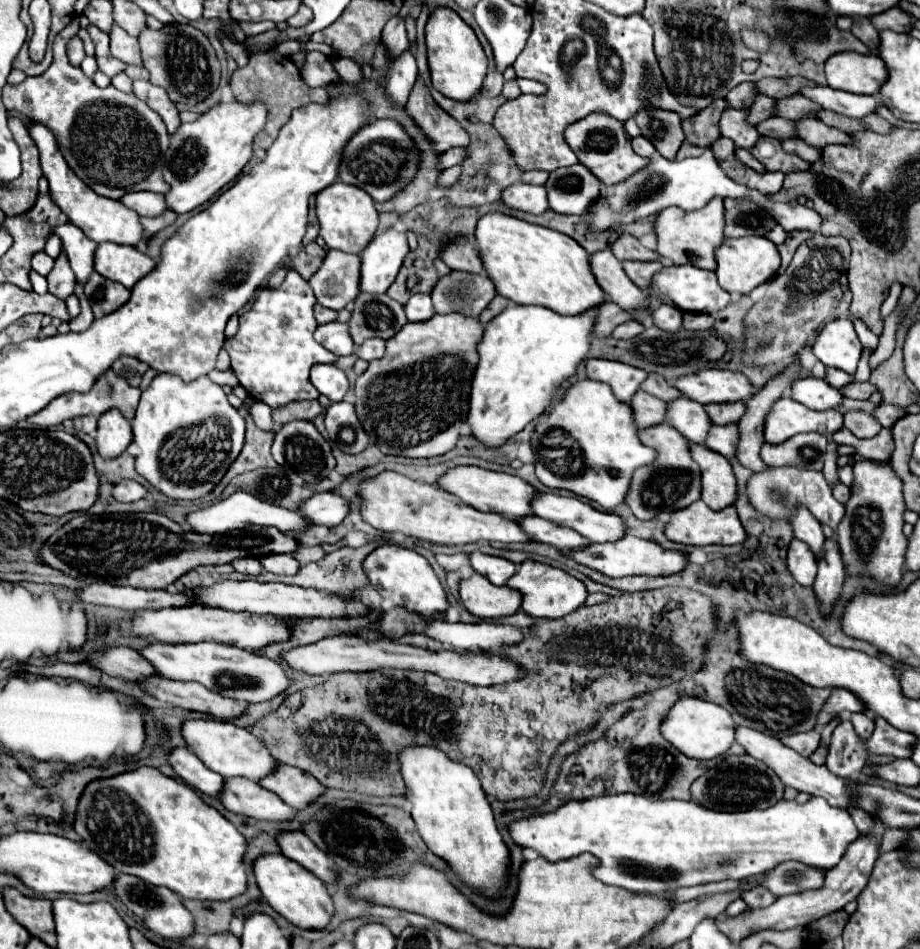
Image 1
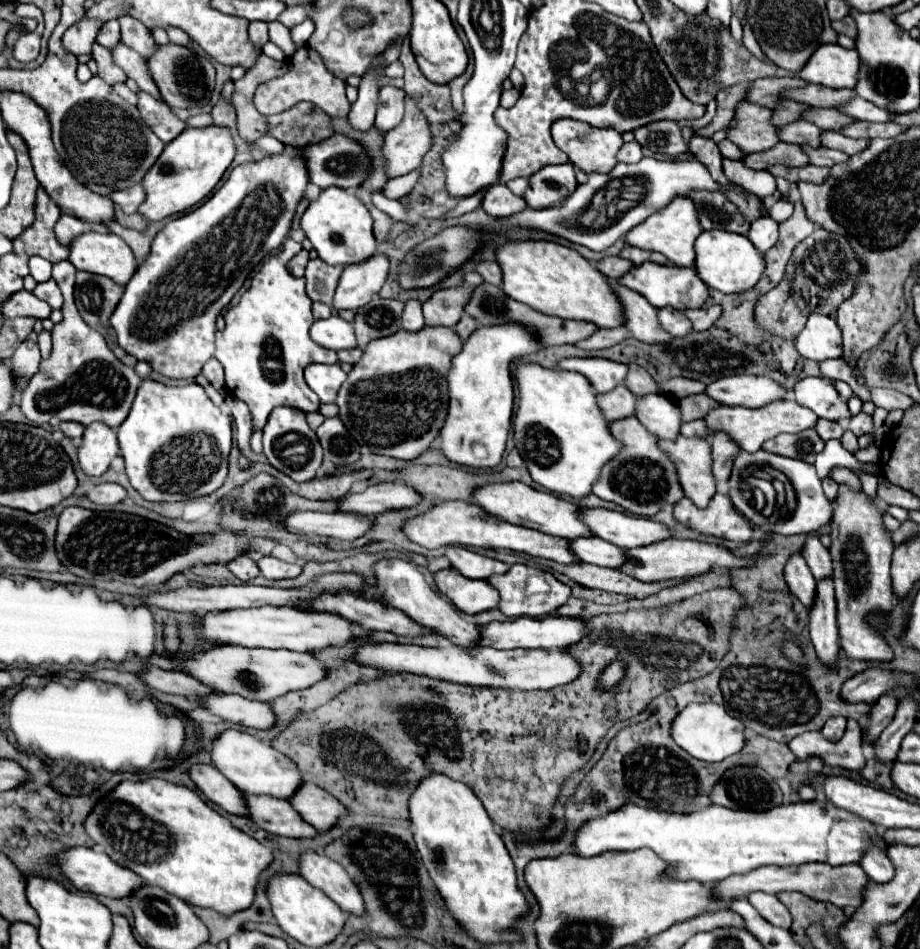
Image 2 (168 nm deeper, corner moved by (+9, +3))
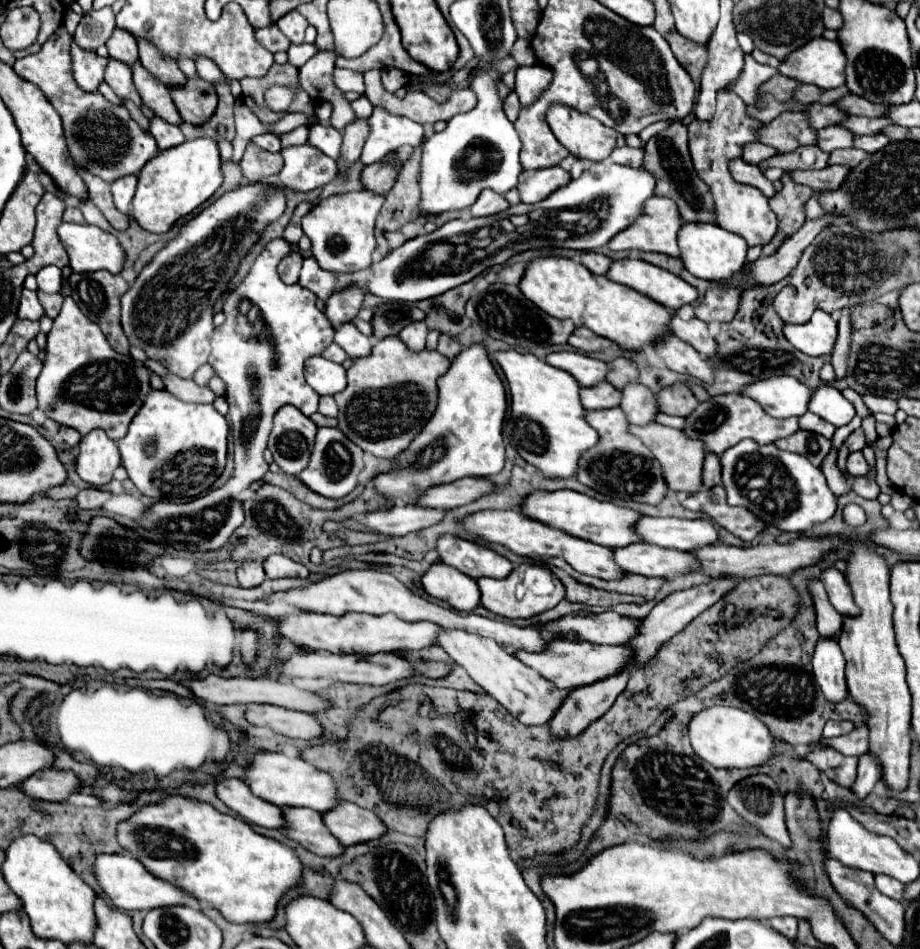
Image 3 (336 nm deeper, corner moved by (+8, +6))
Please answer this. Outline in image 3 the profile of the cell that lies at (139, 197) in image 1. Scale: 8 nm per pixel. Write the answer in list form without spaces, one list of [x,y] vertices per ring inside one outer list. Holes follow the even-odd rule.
[[[125,176],[125,180],[117,180],[111,184],[113,200],[115,200],[115,206],[119,212],[129,214],[131,200],[135,196],[135,188],[137,188],[137,176]]]

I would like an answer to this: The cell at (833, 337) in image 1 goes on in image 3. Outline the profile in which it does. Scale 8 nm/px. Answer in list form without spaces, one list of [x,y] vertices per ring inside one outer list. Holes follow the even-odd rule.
[[[815,310],[811,320],[801,326],[787,324],[783,328],[785,338],[807,356],[823,356],[831,354],[837,340],[837,322],[831,314],[823,310]]]

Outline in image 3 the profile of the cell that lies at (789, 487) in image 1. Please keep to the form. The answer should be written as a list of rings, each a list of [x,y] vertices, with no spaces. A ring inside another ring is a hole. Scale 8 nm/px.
[[[743,440],[721,454],[721,468],[729,504],[751,510],[781,532],[805,532],[835,514],[835,496],[827,488],[823,472],[801,454],[779,450],[775,444],[761,446]]]

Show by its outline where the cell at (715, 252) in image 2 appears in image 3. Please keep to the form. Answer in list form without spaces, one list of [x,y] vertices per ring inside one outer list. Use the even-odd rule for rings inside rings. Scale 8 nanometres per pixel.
[[[683,224],[679,232],[679,248],[683,266],[697,278],[711,282],[733,280],[747,264],[747,242],[715,224]]]

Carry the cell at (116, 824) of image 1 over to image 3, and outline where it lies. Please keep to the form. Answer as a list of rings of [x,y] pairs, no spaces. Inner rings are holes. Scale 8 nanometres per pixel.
[[[169,794],[159,802],[143,804],[129,820],[119,822],[117,842],[145,868],[149,868],[153,876],[181,888],[199,902],[211,904],[225,920],[235,924],[269,922],[275,916],[275,908],[283,892],[301,882],[301,862],[289,846],[253,832],[247,822],[223,814],[207,802],[177,794]]]

